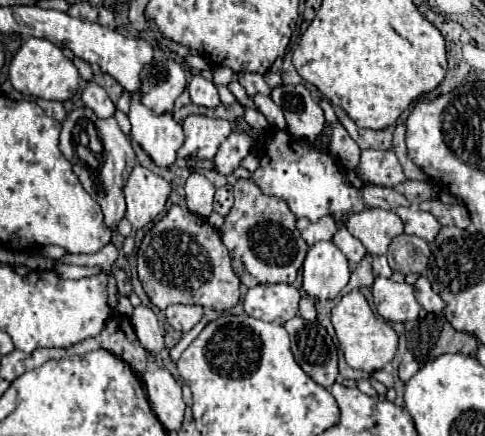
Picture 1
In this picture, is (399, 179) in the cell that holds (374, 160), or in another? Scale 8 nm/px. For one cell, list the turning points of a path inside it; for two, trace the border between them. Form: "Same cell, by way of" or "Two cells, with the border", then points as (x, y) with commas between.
Same cell, by way of (374, 166), (384, 180)

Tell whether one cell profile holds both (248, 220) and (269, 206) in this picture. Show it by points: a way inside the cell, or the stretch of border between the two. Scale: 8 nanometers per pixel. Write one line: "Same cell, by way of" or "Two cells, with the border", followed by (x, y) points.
Same cell, by way of (262, 219)

